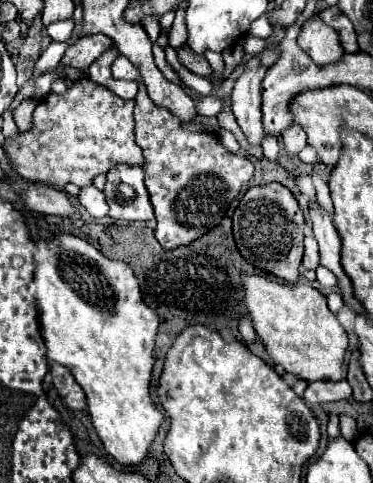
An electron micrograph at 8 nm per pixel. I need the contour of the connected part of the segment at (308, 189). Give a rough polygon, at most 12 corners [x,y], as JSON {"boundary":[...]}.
{"boundary":[[299,175],[297,187],[309,199],[315,199],[311,175]]}

